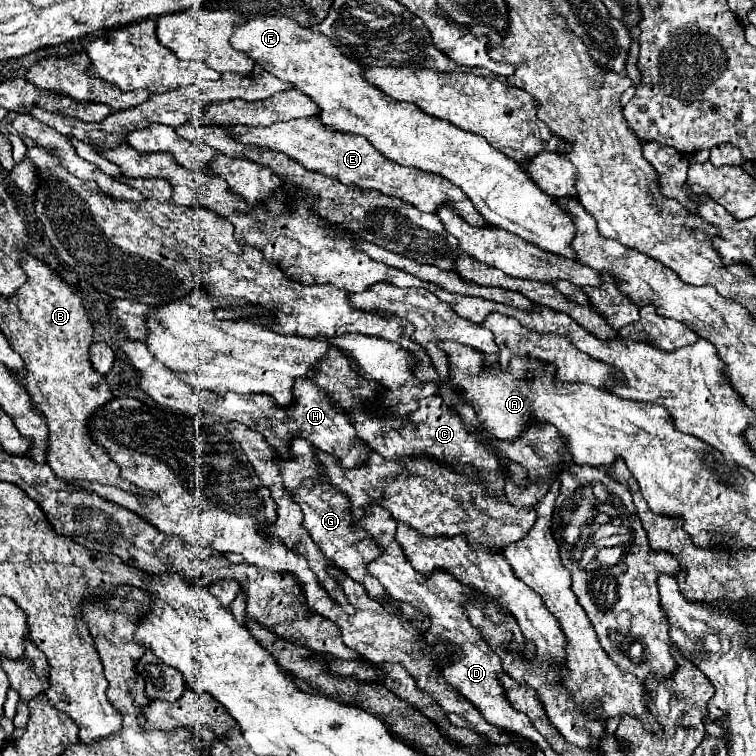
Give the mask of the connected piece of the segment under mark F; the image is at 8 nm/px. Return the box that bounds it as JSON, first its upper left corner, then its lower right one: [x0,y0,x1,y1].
[231,15,577,259]

